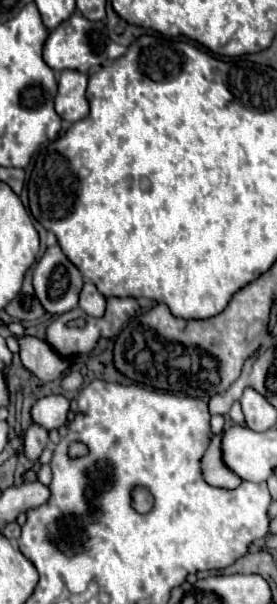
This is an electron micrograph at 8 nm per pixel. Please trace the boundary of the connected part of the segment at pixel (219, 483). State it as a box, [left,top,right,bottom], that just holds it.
[201,437,241,489]

